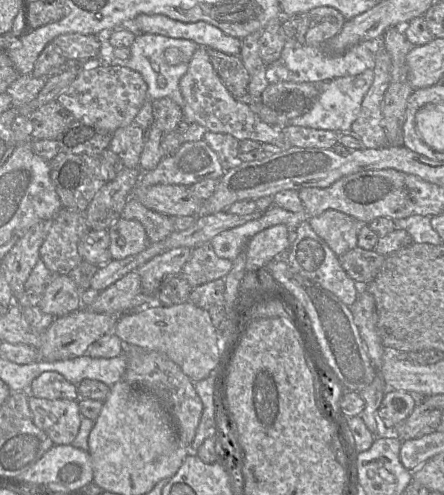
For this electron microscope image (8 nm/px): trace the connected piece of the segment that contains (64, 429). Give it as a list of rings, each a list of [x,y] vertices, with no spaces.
[[[30,396],[28,402],[34,424],[47,434],[54,445],[72,444],[81,422],[77,400]]]

